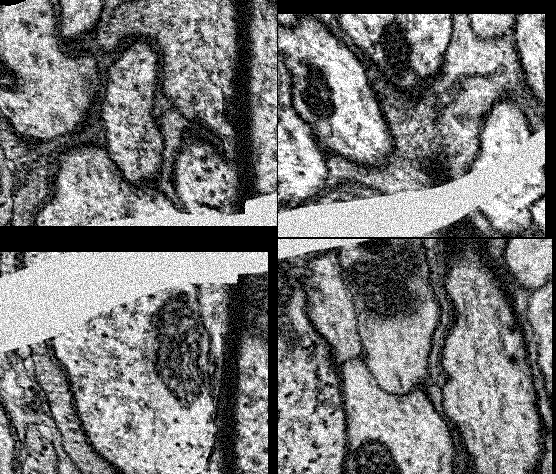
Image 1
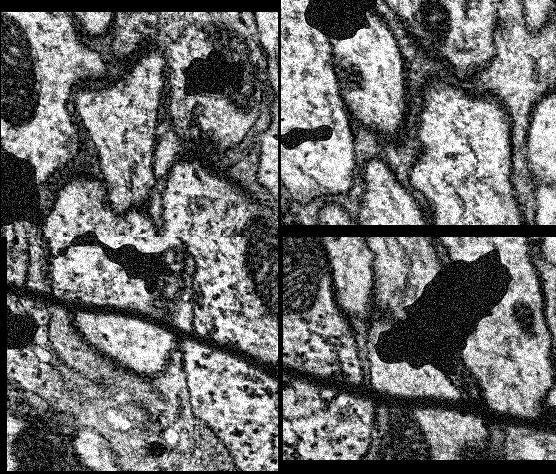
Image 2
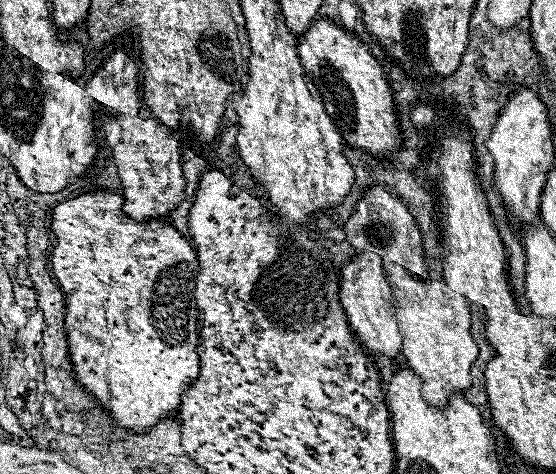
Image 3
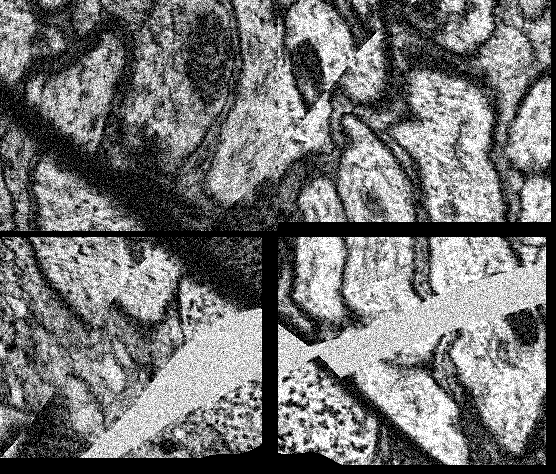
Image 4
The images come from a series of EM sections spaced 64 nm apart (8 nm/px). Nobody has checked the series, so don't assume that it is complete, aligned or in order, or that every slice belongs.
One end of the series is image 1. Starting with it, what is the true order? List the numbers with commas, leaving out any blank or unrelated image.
1, 3, 4, 2

